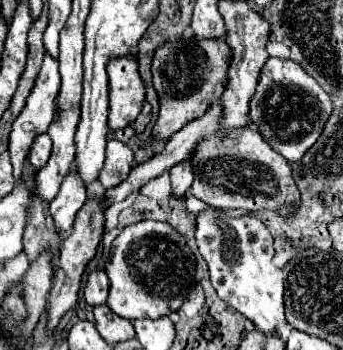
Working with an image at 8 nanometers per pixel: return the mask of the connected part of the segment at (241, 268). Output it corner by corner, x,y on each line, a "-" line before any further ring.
205,209
195,215
195,241
201,257
207,261
211,285
223,301
233,301
233,307
251,319
263,333
277,331
285,321
285,305
283,305
283,281
285,273
273,265
273,237
267,227
253,215
229,217
219,213
219,209

